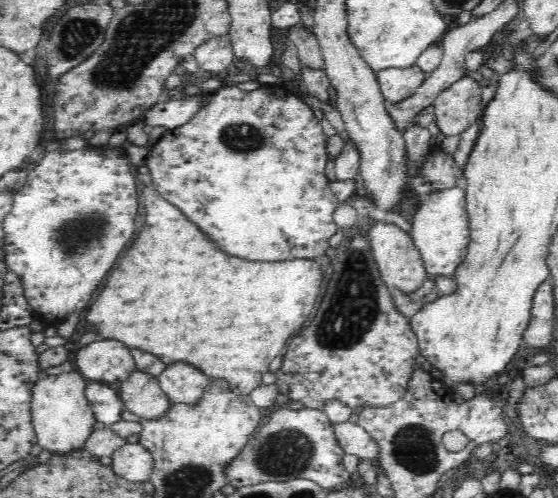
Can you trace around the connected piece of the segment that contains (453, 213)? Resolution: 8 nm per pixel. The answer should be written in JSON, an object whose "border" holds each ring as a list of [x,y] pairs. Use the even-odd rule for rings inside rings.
{"border":[[[458,186],[436,190],[423,196],[411,216],[411,240],[421,256],[427,279],[454,278],[458,266],[465,261],[469,245],[469,222],[464,189]]]}

